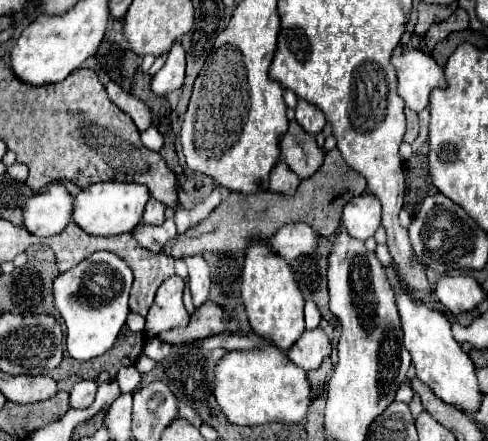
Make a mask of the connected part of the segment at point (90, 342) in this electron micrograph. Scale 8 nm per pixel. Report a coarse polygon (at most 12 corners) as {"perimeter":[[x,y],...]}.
{"perimeter":[[96,251],[54,279],[76,361],[108,351],[132,269]]}

